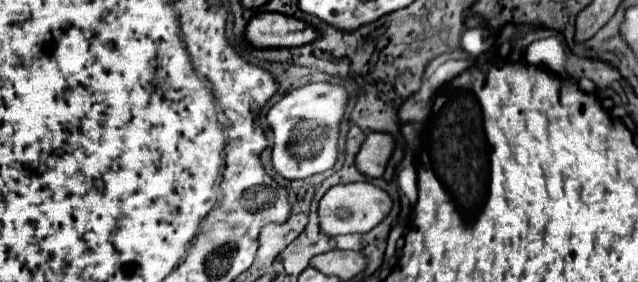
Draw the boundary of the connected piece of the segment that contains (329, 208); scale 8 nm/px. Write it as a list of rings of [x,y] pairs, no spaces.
[[[357,182],[357,184],[341,184],[333,186],[325,192],[325,196],[319,200],[319,228],[327,236],[339,236],[339,234],[353,234],[353,232],[369,232],[375,228],[391,210],[391,198],[387,192],[375,188],[369,182]]]

